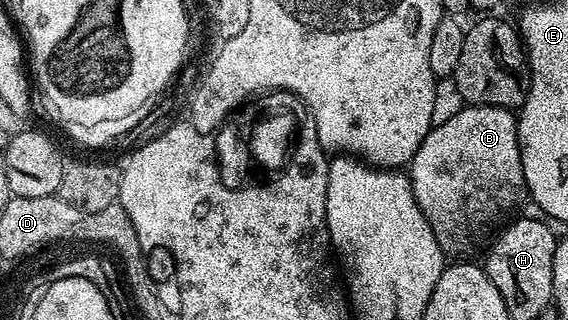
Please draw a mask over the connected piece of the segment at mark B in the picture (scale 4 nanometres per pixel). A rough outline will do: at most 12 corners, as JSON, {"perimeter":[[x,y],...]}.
{"perimeter":[[467,104],[410,161],[444,251],[523,196],[517,116]]}

